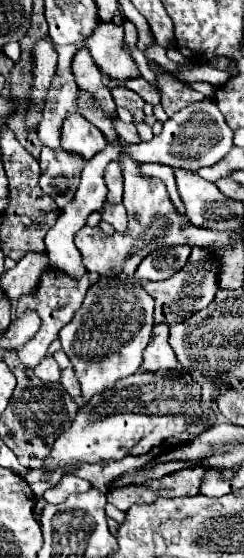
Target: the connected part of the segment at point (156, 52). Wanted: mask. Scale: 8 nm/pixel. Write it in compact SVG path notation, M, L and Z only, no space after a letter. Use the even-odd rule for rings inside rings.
M154 41L154 43L147 49L145 55L148 59L159 63L167 70L177 71L179 66L173 61L169 60L169 58L166 56L166 51L166 48L163 49L162 46Z

